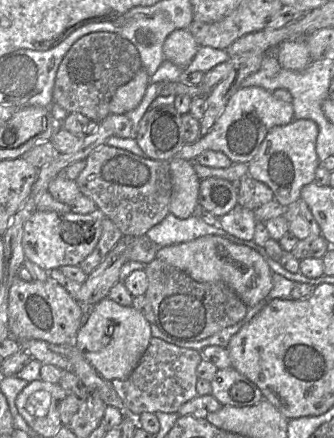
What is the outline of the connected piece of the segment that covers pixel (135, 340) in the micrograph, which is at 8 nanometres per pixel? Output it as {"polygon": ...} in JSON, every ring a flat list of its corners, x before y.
{"polygon":[[108,297,100,300,88,311,88,318,77,331,74,344,82,352,86,360,107,380,127,379,138,365,141,357,152,339,151,323,132,306,123,306]]}

